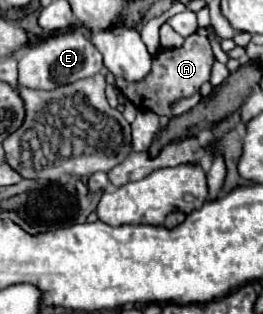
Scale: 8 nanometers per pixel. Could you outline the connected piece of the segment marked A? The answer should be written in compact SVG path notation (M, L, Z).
M191 35L185 39L185 45L179 49L167 49L167 51L159 51L153 57L153 69L151 73L139 81L139 83L129 83L125 79L117 79L115 87L129 99L133 101L133 105L137 109L149 109L157 115L167 115L171 117L171 105L177 99L183 97L191 97L195 93L199 93L201 85L205 81L209 81L209 73L211 73L211 65L213 65L213 51L211 45L207 41L207 37L203 35Z

